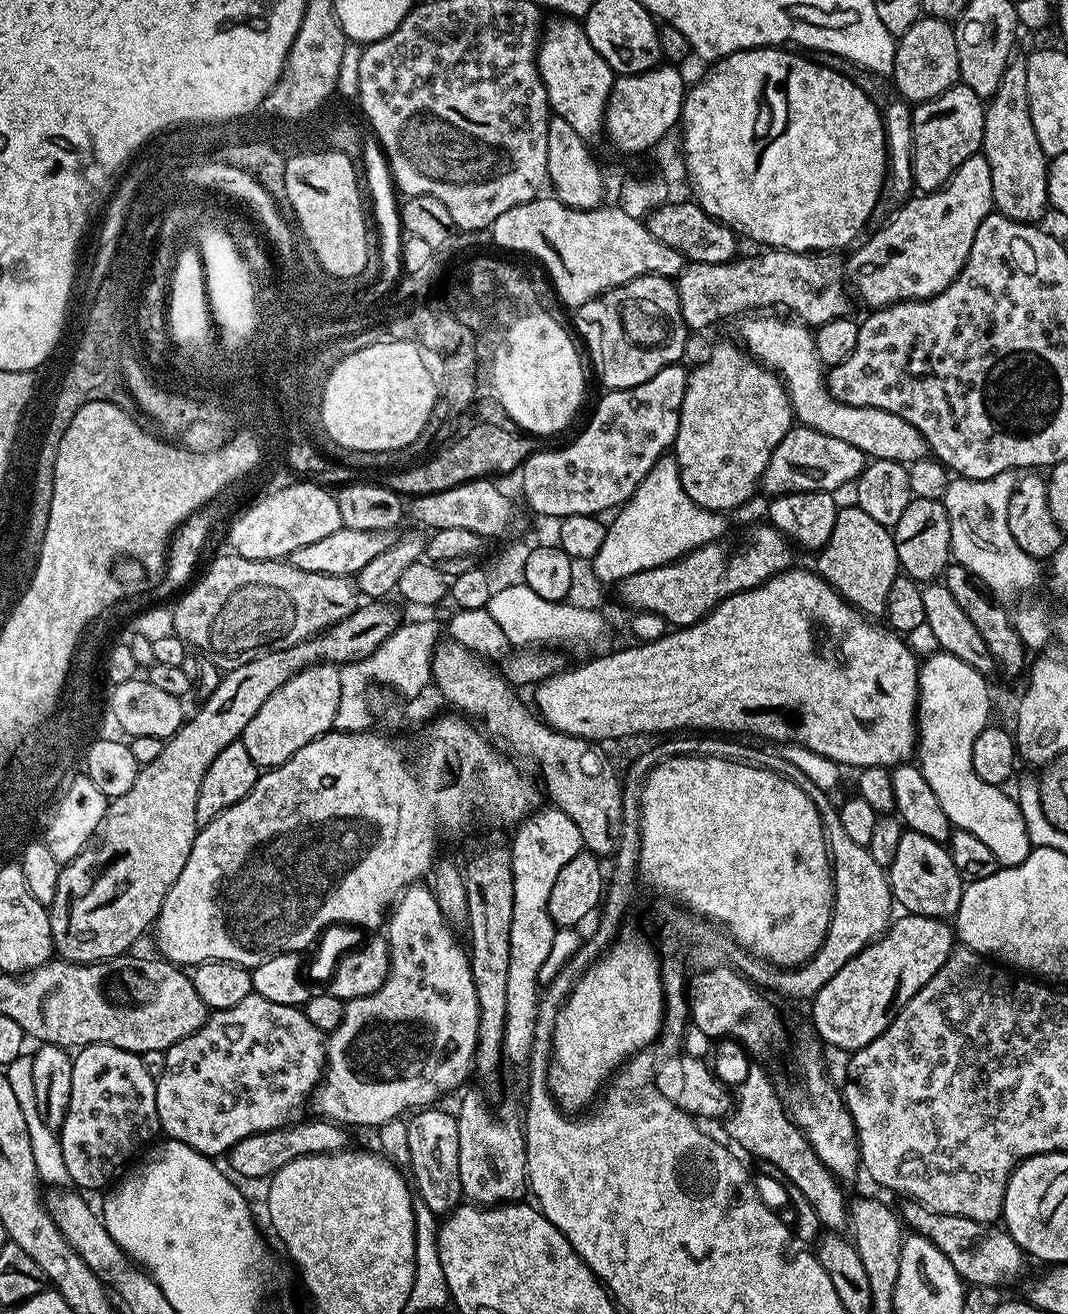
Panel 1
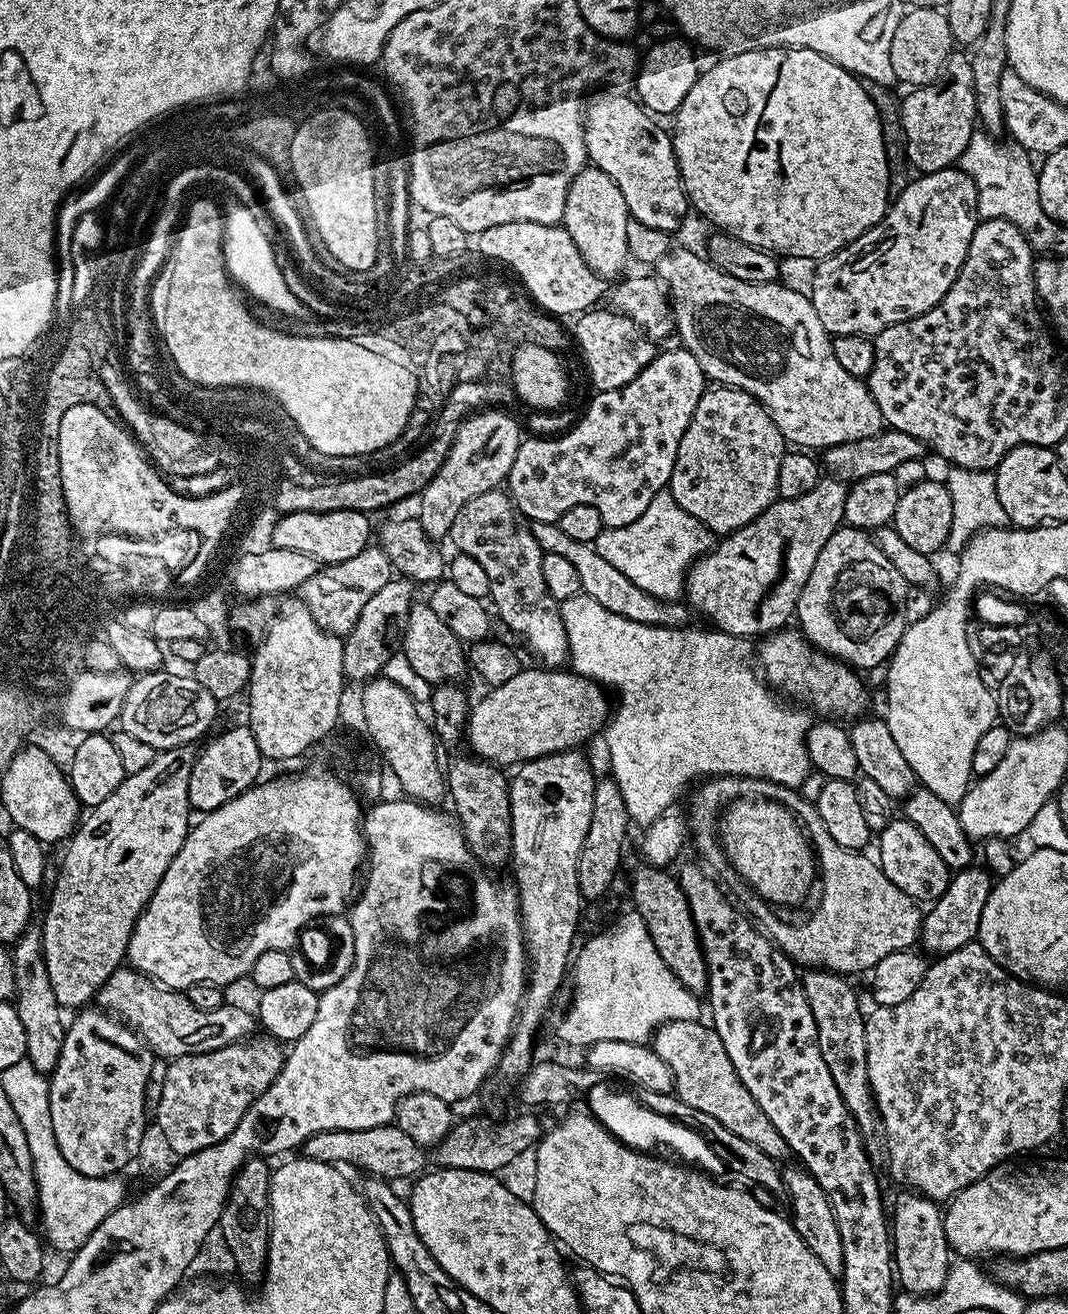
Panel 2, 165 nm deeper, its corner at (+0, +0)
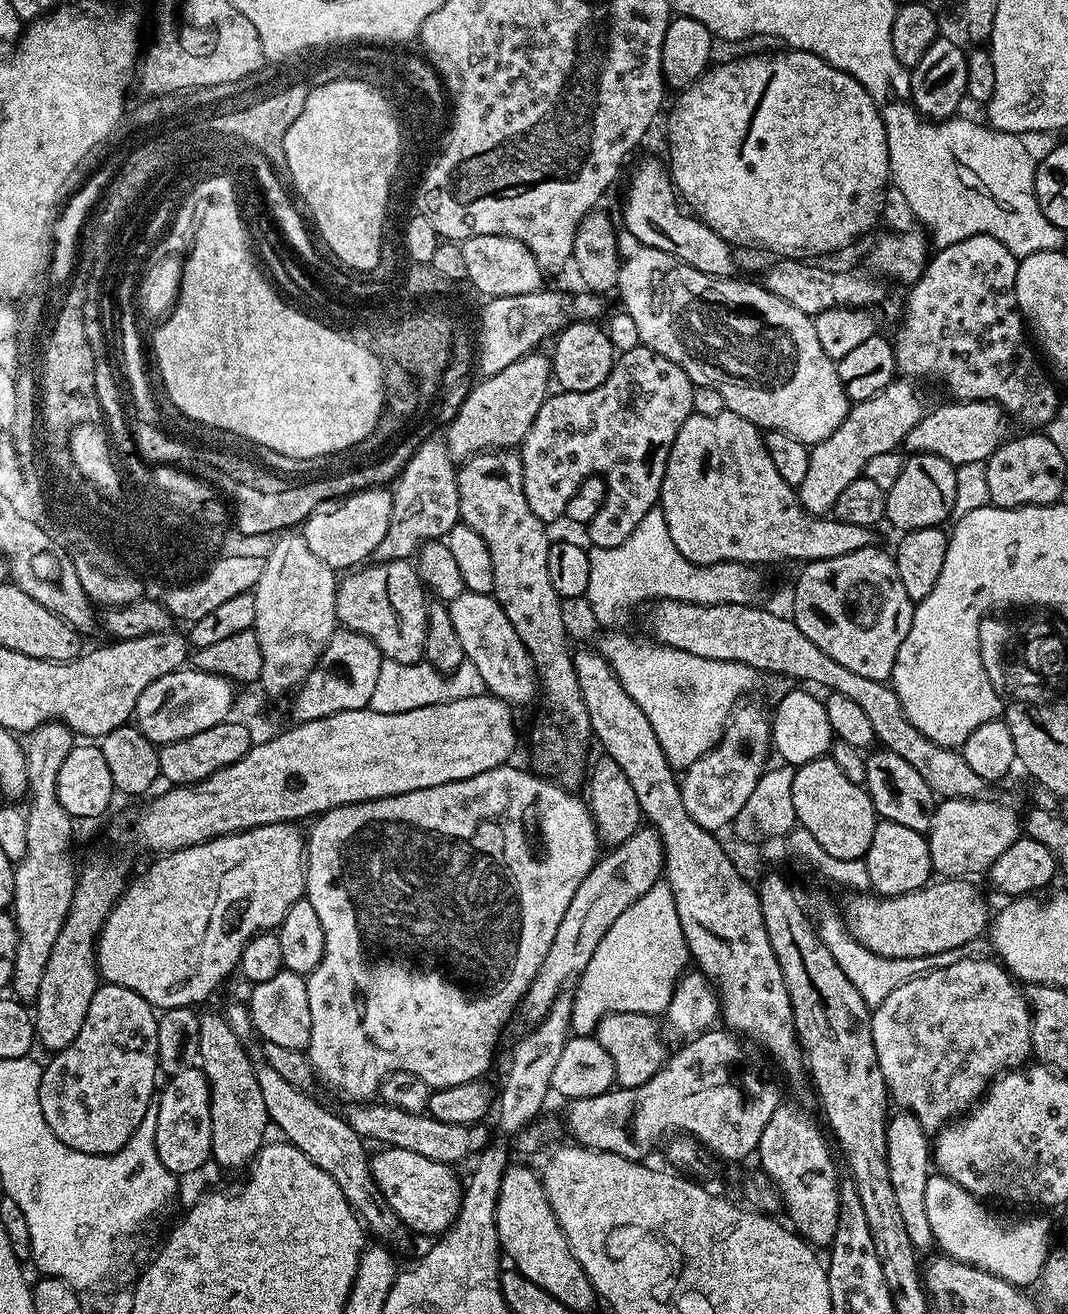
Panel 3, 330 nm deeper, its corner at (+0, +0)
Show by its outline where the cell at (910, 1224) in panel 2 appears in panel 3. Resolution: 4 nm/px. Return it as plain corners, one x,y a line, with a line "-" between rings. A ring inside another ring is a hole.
896,1110
889,1115
886,1126
886,1150
890,1166
890,1186
894,1186
894,1195
898,1201
898,1211
902,1214
902,1223
906,1226
906,1234
917,1250
932,1248
934,1241
930,1234
930,1221
926,1219
926,1182
930,1175
930,1138
923,1126
909,1112

